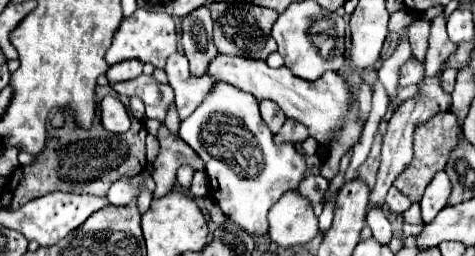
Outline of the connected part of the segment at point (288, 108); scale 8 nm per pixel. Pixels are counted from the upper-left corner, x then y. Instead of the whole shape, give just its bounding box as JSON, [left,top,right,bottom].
[208,55,364,181]

